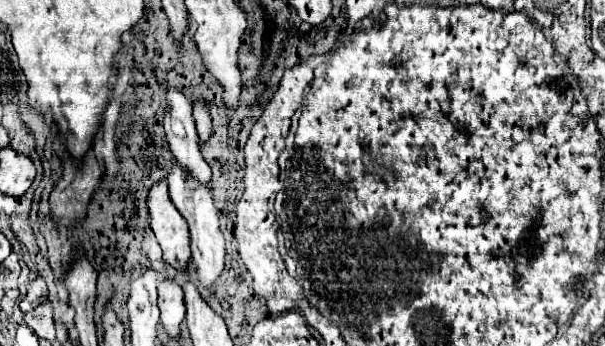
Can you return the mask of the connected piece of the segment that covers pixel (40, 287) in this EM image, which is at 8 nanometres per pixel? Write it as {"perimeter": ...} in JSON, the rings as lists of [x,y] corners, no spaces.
{"perimeter":[[[42,277],[34,279],[28,283],[28,293],[26,297],[20,301],[20,309],[22,313],[28,313],[32,309],[36,309],[38,305],[42,305],[48,297],[48,287],[46,287],[46,281]]]}

